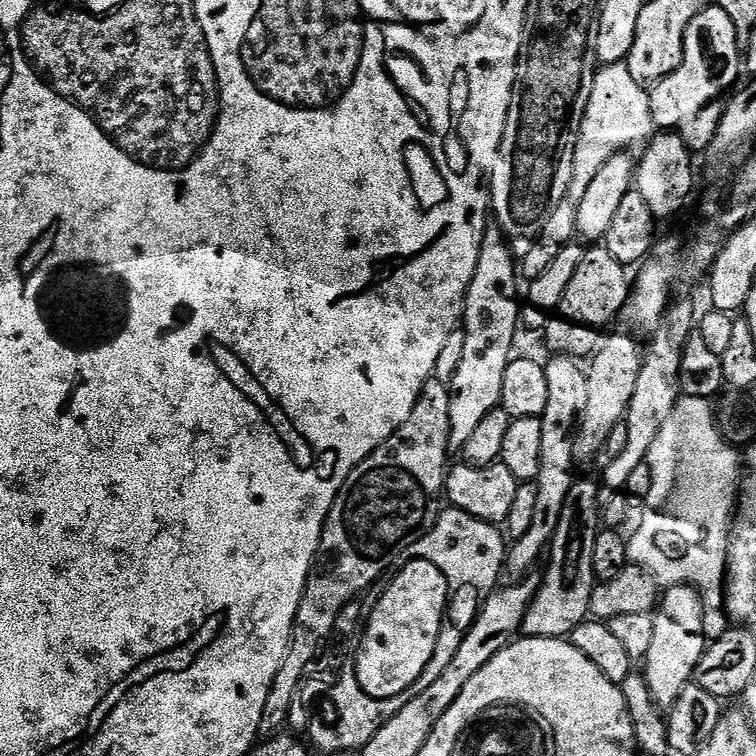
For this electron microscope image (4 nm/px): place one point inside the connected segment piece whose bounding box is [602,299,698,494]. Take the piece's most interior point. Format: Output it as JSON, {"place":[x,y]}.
{"place":[658,389]}

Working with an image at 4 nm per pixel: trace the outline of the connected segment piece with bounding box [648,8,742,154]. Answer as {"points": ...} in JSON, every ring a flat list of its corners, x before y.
{"points":[[703,8,690,22,690,26,686,26,684,57,678,70,651,85,648,92,653,125,665,133,680,136,685,146,693,153,699,154,703,148,704,151,711,149,712,140,724,113,724,99,737,87,736,79,739,78,740,72,742,76,742,50,736,41,736,27,730,14,726,14,726,10,721,8]]}

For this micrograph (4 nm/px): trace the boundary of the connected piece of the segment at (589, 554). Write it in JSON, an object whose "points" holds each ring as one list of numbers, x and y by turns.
{"points":[[573,479,570,486,570,494,566,494,566,502,562,502,562,518,558,518,558,526,552,535,552,543,546,549,546,564,548,569,544,572,544,581,539,581,536,593,528,604,524,615,524,627,522,629,525,637,550,638,551,640,563,640,571,637,572,631,582,621,590,616,590,594,596,587,598,581,594,574,592,558,594,556,594,538,598,531,598,504,602,488,599,483,592,480]]}

